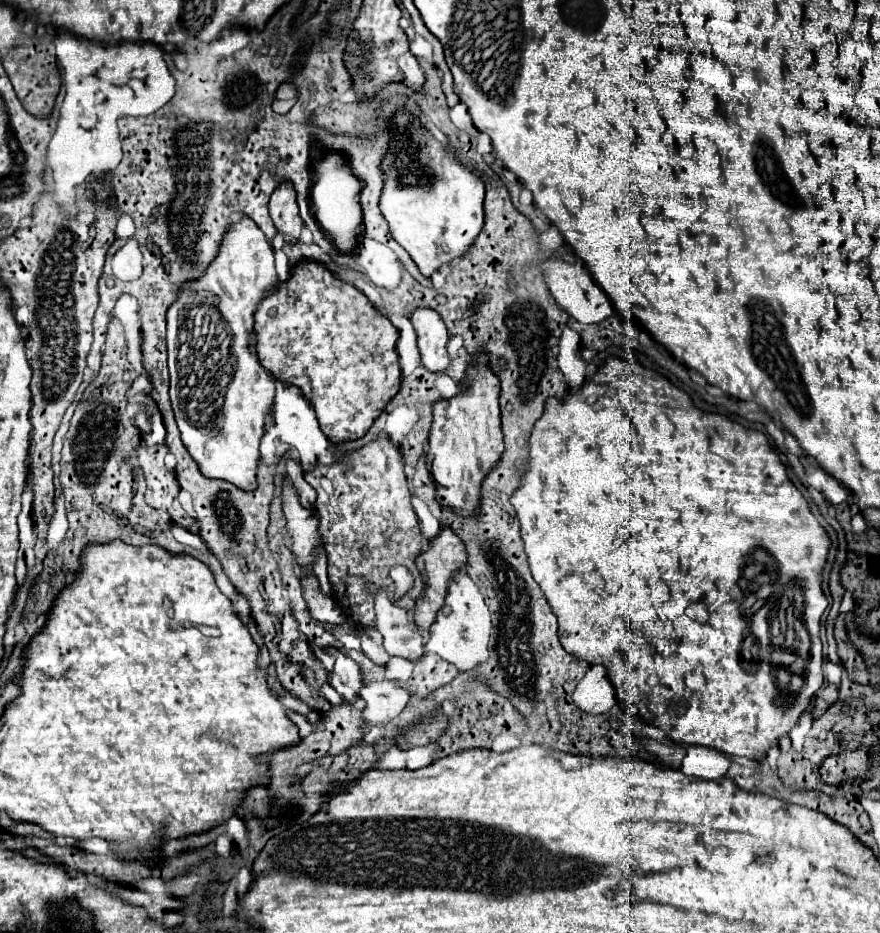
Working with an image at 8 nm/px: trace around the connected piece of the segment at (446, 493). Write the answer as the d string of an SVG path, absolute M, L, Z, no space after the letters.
M482 354L478 362L468 368L466 390L460 396L434 404L434 422L430 430L426 462L436 484L436 500L440 506L456 510L460 516L478 514L480 486L504 452L498 394L500 382L486 366L486 356Z

